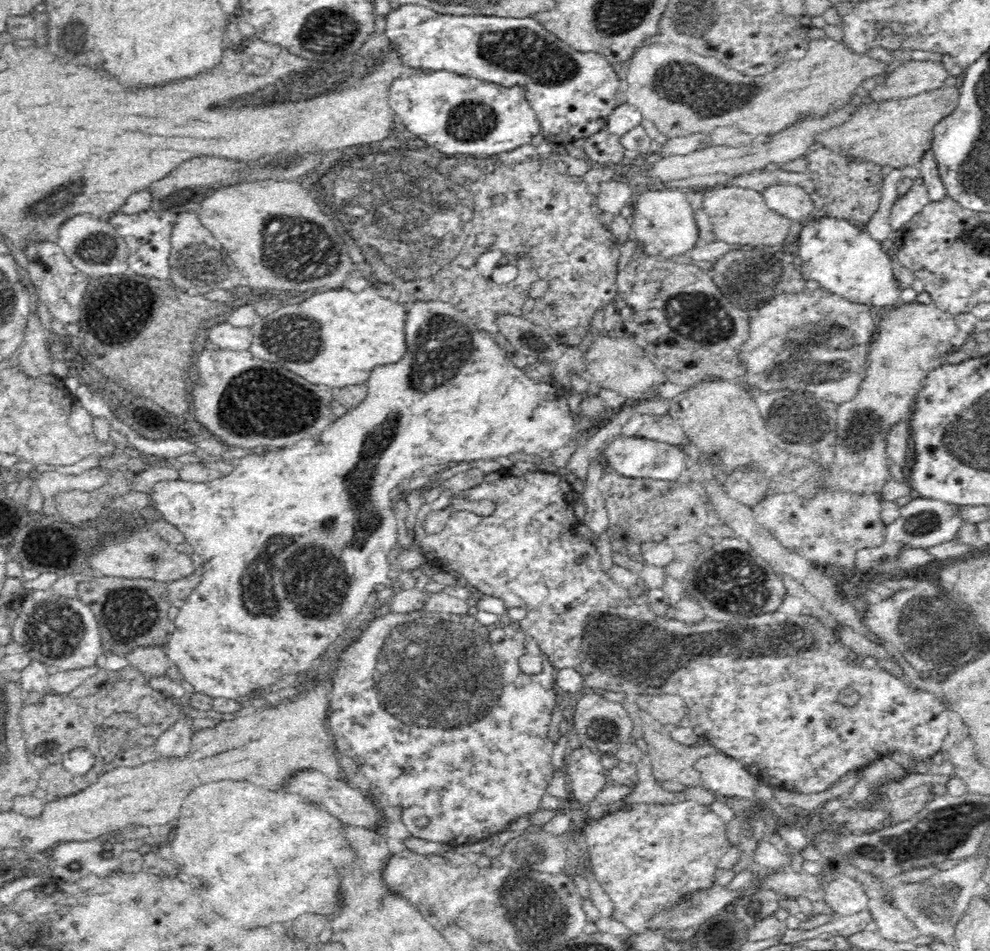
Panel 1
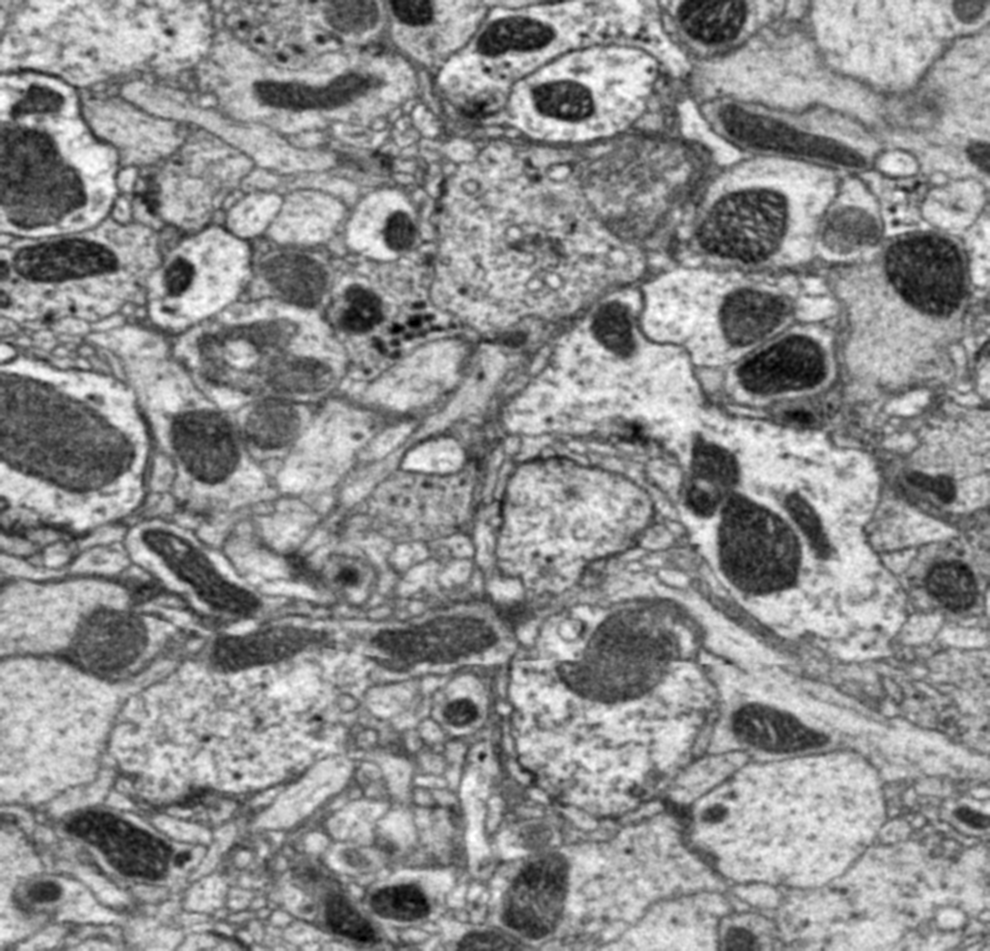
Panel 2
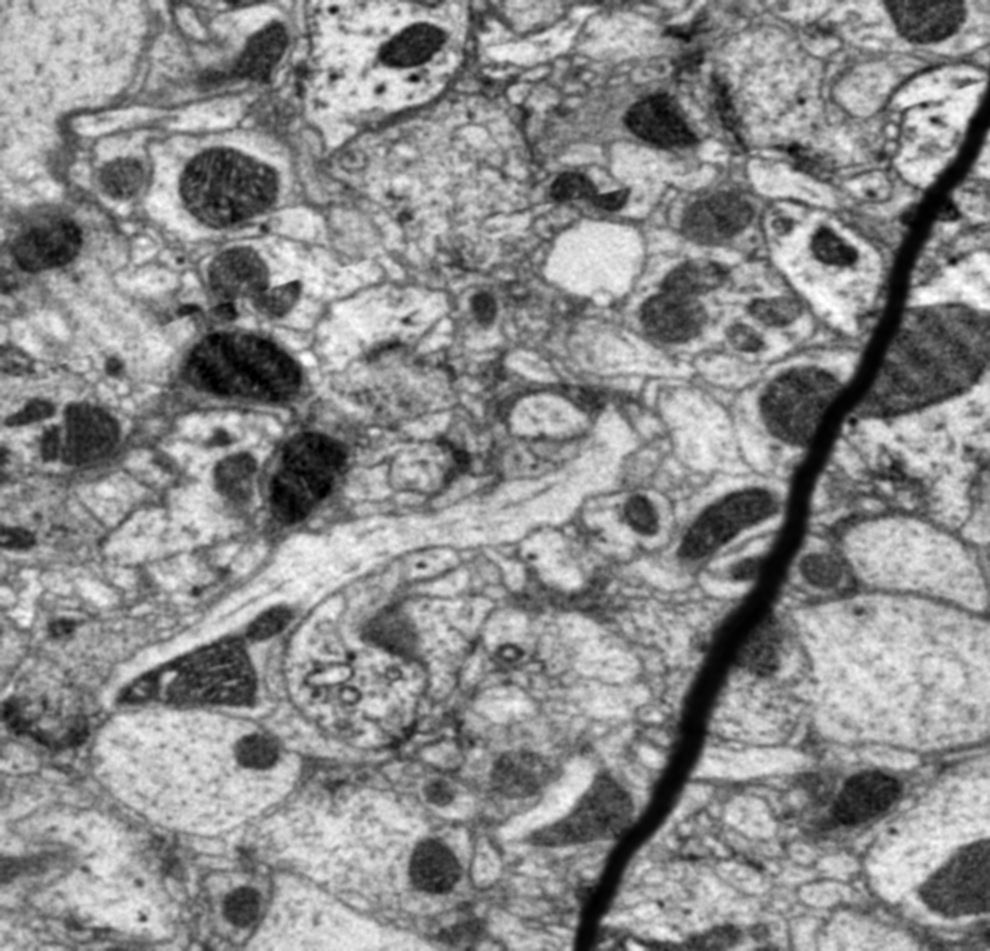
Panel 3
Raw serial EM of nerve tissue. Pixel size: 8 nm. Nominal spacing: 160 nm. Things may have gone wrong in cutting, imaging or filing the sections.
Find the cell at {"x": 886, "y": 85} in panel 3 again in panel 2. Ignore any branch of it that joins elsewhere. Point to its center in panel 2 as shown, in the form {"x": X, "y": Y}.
{"x": 140, "y": 140}

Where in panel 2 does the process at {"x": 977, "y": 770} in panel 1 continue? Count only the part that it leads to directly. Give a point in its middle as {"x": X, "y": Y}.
{"x": 57, "y": 810}

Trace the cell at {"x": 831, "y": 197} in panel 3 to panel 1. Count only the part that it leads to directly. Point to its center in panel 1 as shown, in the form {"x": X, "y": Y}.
{"x": 792, "y": 203}

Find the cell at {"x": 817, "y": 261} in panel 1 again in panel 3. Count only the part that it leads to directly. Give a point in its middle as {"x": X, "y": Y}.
{"x": 833, "y": 268}

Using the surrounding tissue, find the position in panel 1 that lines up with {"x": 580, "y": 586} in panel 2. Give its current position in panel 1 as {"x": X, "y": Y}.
{"x": 498, "y": 602}

